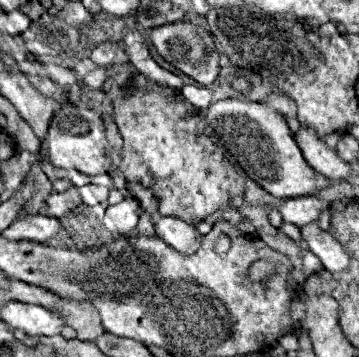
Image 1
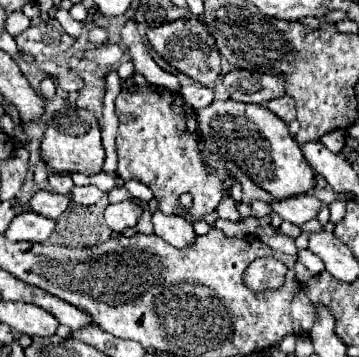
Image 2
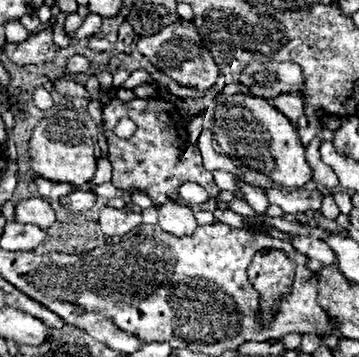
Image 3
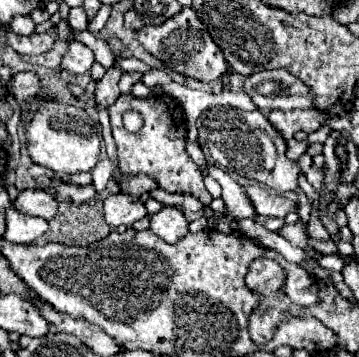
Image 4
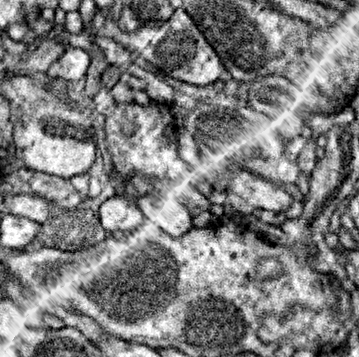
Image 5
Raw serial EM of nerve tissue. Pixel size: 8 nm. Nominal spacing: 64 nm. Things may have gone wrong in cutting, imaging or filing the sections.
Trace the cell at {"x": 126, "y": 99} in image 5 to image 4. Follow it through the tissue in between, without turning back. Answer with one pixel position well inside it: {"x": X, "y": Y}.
{"x": 128, "y": 81}

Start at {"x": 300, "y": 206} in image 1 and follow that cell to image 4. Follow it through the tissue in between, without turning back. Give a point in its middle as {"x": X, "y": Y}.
{"x": 267, "y": 203}

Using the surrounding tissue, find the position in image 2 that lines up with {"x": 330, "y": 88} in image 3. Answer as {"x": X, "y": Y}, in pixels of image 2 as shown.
{"x": 324, "y": 96}

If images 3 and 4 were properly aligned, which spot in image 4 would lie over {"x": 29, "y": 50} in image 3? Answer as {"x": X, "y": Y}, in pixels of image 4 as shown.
{"x": 35, "y": 42}

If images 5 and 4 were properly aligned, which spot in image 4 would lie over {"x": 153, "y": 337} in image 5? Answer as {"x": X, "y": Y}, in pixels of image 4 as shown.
{"x": 148, "y": 342}

